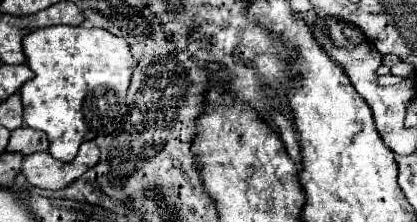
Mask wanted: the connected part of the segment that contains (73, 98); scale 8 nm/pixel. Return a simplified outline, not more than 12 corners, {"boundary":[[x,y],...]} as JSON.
{"boundary":[[23,37],[27,127],[71,161],[113,133],[137,65],[123,37]]}

